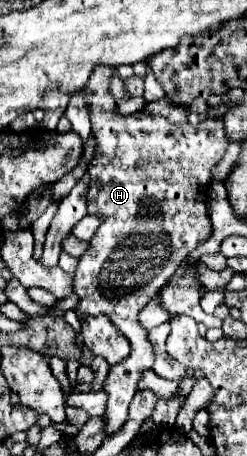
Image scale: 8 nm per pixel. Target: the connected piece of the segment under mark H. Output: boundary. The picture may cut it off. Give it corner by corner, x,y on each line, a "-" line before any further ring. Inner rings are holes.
100,66
100,70
92,74
92,82
88,82
86,86
92,134
98,142
96,156
88,166
88,172
92,176
88,192
88,214
102,218
104,224
100,226
98,236
94,236
94,240
90,242
90,248
80,258
74,274
74,292
80,296
76,312
80,316
108,314
114,326
130,340
130,356
114,364
104,382
104,392
108,394
108,410
104,414
106,434
114,434
116,430
120,430
120,426
124,426
124,418
128,418
128,404
138,390
138,382
146,370
152,370
154,364
154,348
148,340
148,330
140,326
138,312
160,292
160,286
164,286
164,282
176,272
180,262
196,248
196,244
212,234
212,222
206,208
206,188
212,182
212,168
222,160
228,146
226,126
220,118
202,120
198,126
174,126
160,116
148,116
142,112
122,116
116,110
114,96
108,94
112,72
114,70
104,70
104,66
-
158,218
174,218
174,230
166,228

